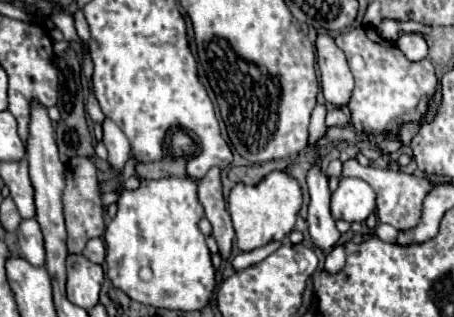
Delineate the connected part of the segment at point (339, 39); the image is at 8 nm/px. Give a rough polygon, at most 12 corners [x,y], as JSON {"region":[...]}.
{"region":[[375,28],[335,36],[355,78],[357,130],[419,122],[437,88]]}

